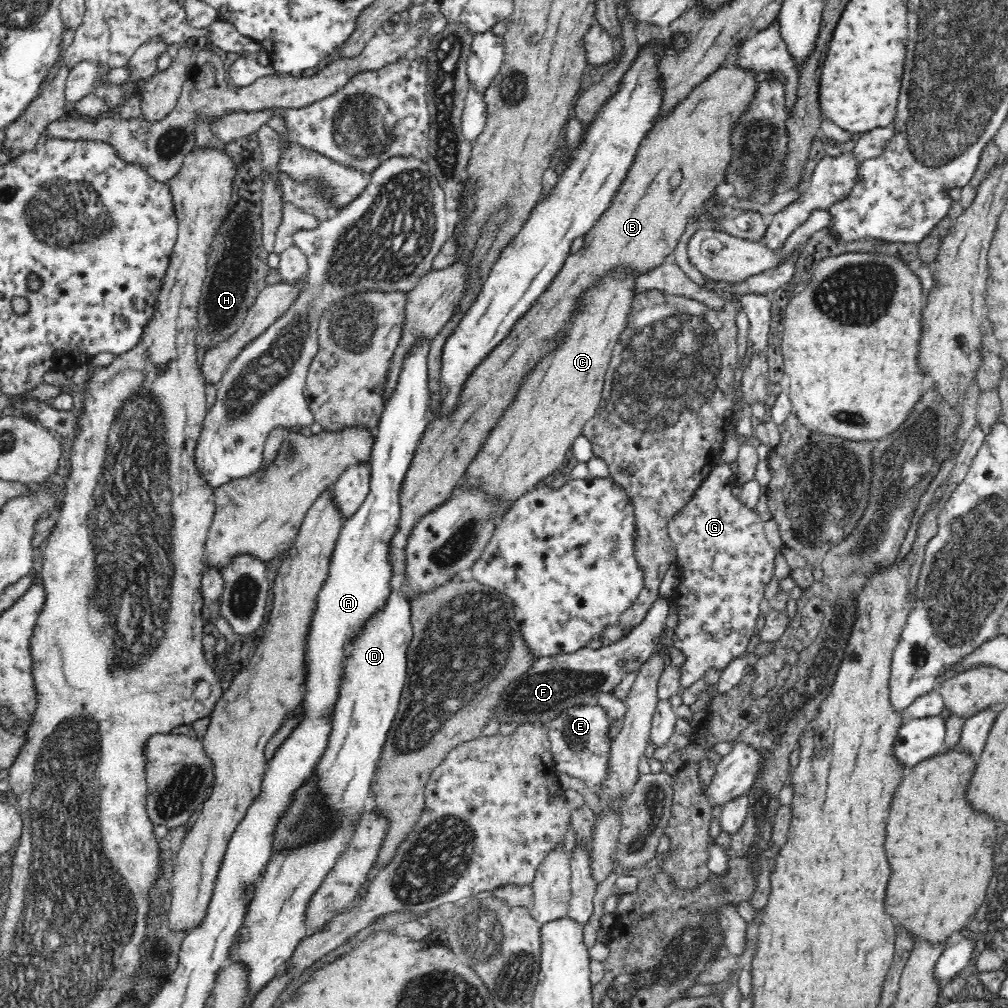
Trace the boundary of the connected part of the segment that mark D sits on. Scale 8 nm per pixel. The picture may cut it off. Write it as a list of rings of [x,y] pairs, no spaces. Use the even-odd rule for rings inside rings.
[[[392,588],[384,608],[367,622],[348,654],[328,746],[315,771],[316,787],[310,798],[310,806],[320,806],[325,812],[325,821],[320,822],[320,830],[312,834],[312,839],[273,854],[248,902],[243,927],[236,934],[239,945],[229,951],[228,958],[241,960],[249,970],[250,1000],[279,973],[301,939],[308,935],[305,922],[310,899],[340,855],[350,848],[356,827],[365,814],[366,798],[406,680],[406,648],[412,640],[410,615],[410,602],[400,598]]]

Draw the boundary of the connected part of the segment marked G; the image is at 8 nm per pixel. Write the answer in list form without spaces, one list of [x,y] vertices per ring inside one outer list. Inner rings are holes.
[[[718,464],[696,488],[690,502],[679,510],[668,525],[672,548],[676,551],[676,563],[680,568],[680,585],[675,589],[674,612],[678,614],[678,626],[674,628],[672,641],[667,643],[680,650],[686,660],[680,667],[680,684],[688,688],[710,668],[724,670],[732,660],[746,654],[750,638],[756,630],[760,616],[760,601],[764,588],[774,577],[774,560],[778,550],[768,542],[764,524],[757,511],[747,508],[731,491],[725,479],[733,476],[730,464]]]

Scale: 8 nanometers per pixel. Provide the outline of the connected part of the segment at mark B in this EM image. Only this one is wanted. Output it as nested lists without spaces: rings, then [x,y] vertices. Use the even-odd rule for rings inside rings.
[[[735,48],[724,58],[724,62],[708,74],[698,86],[690,90],[688,97],[676,106],[668,108],[664,114],[660,115],[650,132],[640,143],[635,161],[624,179],[622,185],[616,193],[615,199],[611,202],[608,210],[595,225],[584,235],[584,245],[574,254],[569,254],[560,268],[560,272],[549,282],[548,288],[535,300],[535,304],[512,326],[510,333],[496,347],[492,348],[487,356],[478,364],[474,371],[462,384],[462,390],[458,392],[456,406],[454,410],[446,414],[436,415],[429,423],[424,432],[418,449],[413,454],[406,478],[404,479],[401,495],[401,517],[399,522],[400,533],[408,537],[412,526],[430,510],[434,510],[440,502],[444,502],[450,494],[456,482],[464,476],[464,470],[469,467],[470,462],[483,449],[486,438],[490,435],[491,429],[496,426],[498,419],[502,416],[504,408],[512,402],[520,382],[525,375],[535,366],[542,356],[542,350],[546,343],[554,340],[558,334],[567,326],[571,313],[577,306],[577,299],[583,294],[582,290],[586,286],[592,286],[608,268],[612,266],[625,266],[633,268],[637,272],[647,273],[655,269],[660,264],[671,260],[672,252],[680,240],[692,216],[698,214],[706,201],[716,195],[716,186],[720,182],[725,182],[725,170],[732,160],[732,133],[735,124],[740,117],[748,110],[759,87],[756,82],[756,75],[759,74],[751,68],[744,68],[737,62],[737,51]],[[680,172],[680,184],[674,188],[672,186],[672,176]]]

